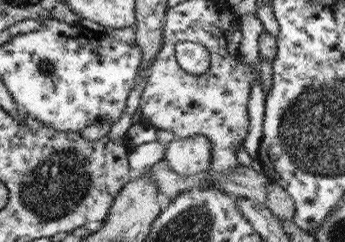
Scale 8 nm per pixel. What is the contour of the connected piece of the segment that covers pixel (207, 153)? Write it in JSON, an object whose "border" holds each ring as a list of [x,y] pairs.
{"border":[[[205,135],[175,138],[167,145],[165,159],[171,169],[183,176],[208,170],[213,163],[211,141]]]}

